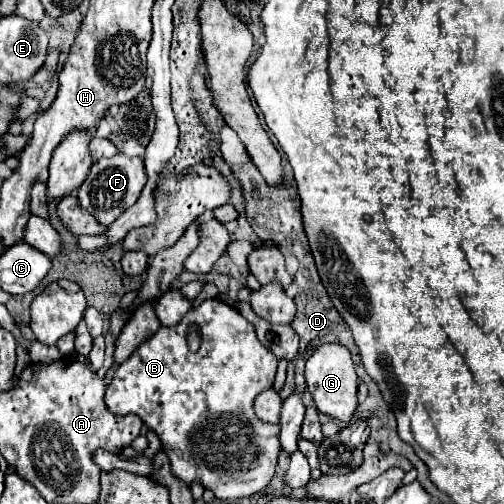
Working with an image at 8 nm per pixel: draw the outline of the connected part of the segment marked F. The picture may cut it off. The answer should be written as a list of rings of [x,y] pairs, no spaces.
[[[119,153],[111,159],[93,163],[91,173],[79,187],[77,197],[79,197],[81,207],[89,211],[93,217],[97,217],[101,225],[111,225],[111,221],[115,221],[119,213],[123,213],[123,209],[131,207],[139,199],[145,183],[147,183],[147,173],[145,173],[141,157],[127,157]]]

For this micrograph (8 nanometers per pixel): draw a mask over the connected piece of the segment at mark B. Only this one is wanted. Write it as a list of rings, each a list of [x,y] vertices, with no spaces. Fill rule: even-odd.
[[[207,299],[191,309],[175,327],[161,327],[155,337],[141,343],[131,353],[107,385],[105,403],[115,415],[139,415],[143,423],[159,435],[163,449],[171,459],[173,473],[181,481],[199,481],[221,501],[233,501],[265,489],[275,473],[277,455],[281,451],[279,425],[263,423],[253,413],[253,399],[273,387],[275,371],[277,359],[271,349],[259,343],[253,325],[249,325],[235,307],[219,299]],[[193,323],[201,327],[201,347],[197,353],[191,353],[185,341],[187,329]]]

